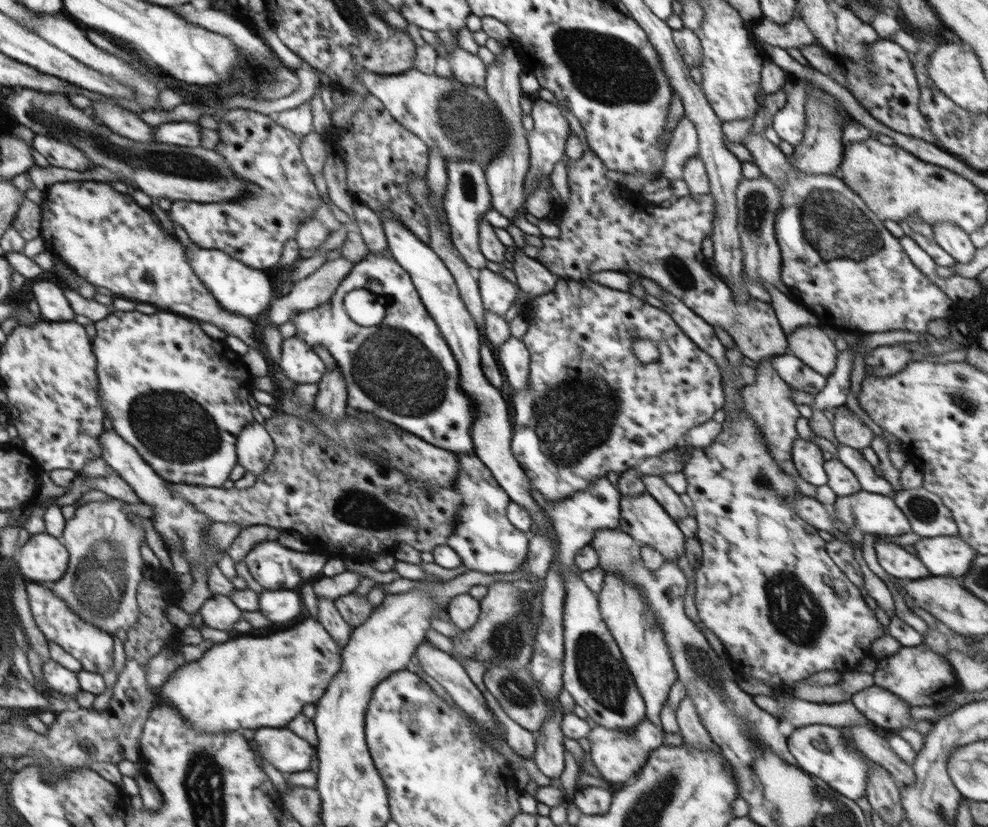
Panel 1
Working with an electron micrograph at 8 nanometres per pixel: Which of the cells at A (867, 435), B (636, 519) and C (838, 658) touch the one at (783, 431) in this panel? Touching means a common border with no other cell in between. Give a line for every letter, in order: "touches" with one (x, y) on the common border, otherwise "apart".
A: apart
B: apart
C: touches (768, 450)

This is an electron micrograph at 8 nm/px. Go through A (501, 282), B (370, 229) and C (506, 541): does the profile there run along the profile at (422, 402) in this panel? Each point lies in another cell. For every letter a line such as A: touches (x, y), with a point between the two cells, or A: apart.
A: apart
B: touches (379, 251)
C: touches (465, 452)

